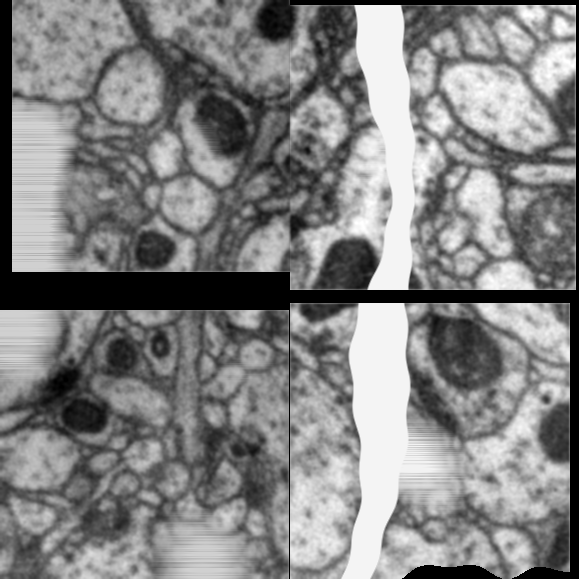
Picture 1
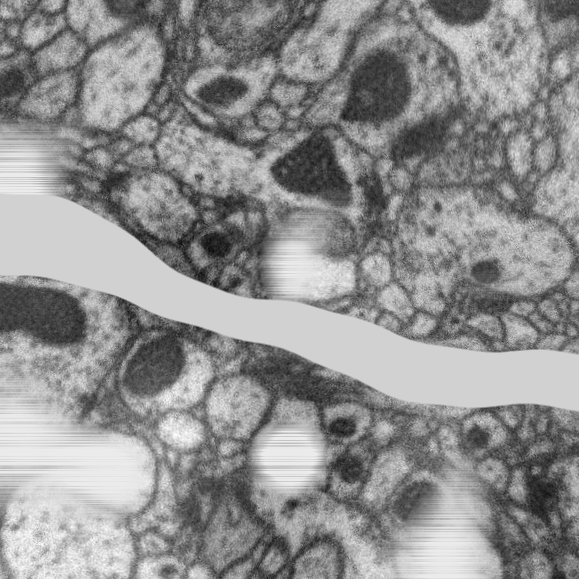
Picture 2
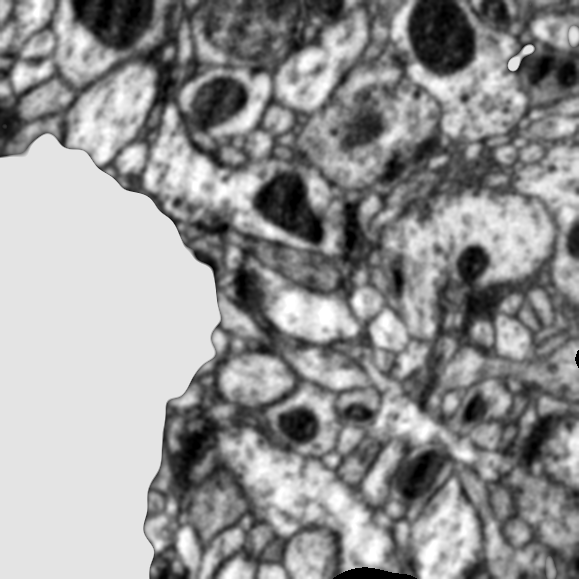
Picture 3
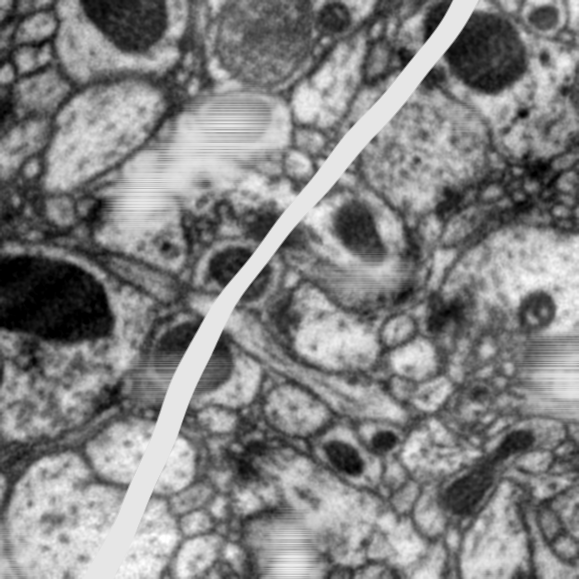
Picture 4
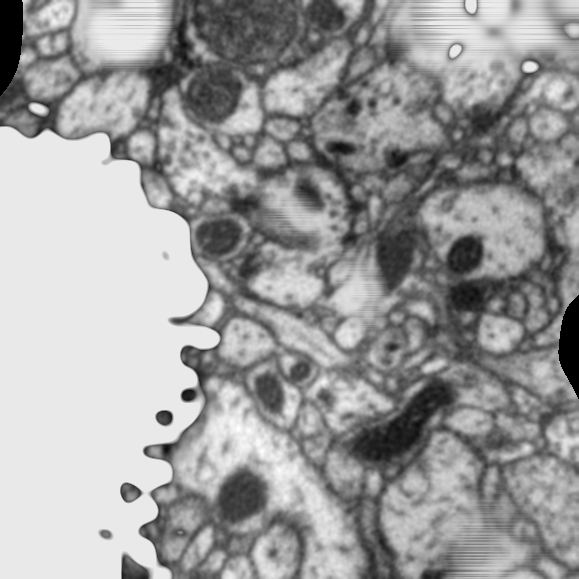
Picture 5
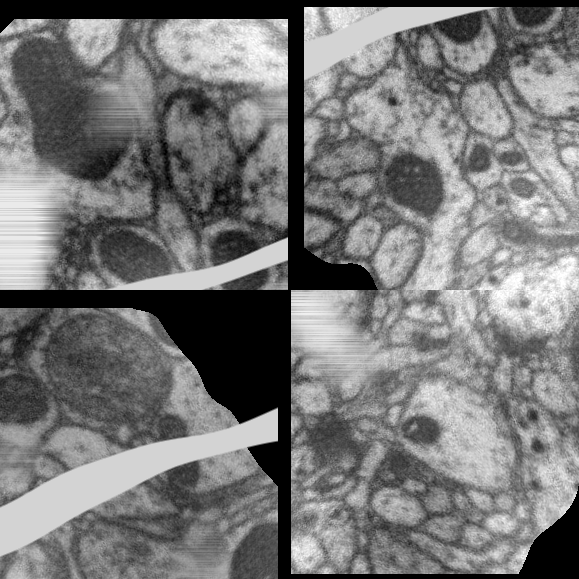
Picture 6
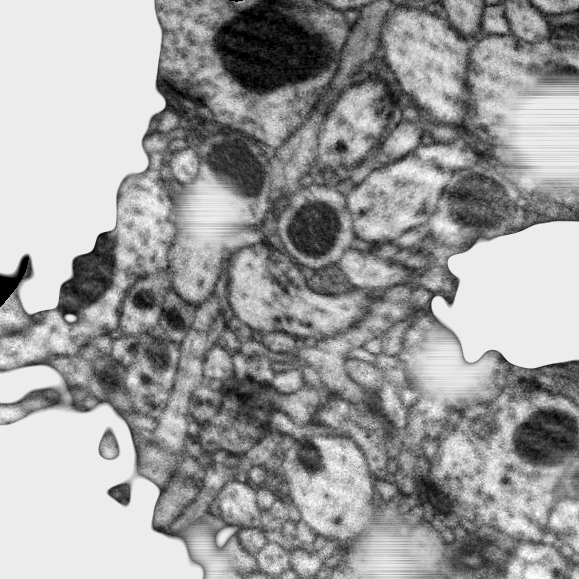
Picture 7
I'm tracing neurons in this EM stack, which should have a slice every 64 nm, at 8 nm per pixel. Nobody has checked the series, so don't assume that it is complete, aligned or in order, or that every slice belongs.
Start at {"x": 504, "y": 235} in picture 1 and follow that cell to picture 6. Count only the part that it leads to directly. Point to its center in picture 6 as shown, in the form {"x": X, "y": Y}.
{"x": 20, "y": 410}

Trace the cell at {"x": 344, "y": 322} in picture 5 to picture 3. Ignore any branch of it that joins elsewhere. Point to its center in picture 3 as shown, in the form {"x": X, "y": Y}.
{"x": 415, "y": 354}

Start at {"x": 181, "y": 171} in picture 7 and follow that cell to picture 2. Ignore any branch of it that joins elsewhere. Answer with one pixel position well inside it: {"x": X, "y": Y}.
{"x": 181, "y": 433}

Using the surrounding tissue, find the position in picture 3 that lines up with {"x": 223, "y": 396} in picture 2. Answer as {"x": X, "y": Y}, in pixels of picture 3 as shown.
{"x": 235, "y": 364}

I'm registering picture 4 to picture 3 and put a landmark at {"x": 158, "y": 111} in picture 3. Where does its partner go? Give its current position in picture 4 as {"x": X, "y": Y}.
{"x": 176, "y": 119}

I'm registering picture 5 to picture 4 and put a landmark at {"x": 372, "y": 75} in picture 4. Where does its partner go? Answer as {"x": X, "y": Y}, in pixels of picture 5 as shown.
{"x": 359, "y": 67}

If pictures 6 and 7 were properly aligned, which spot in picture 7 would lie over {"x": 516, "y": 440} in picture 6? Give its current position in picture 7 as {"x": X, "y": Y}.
{"x": 364, "y": 532}

